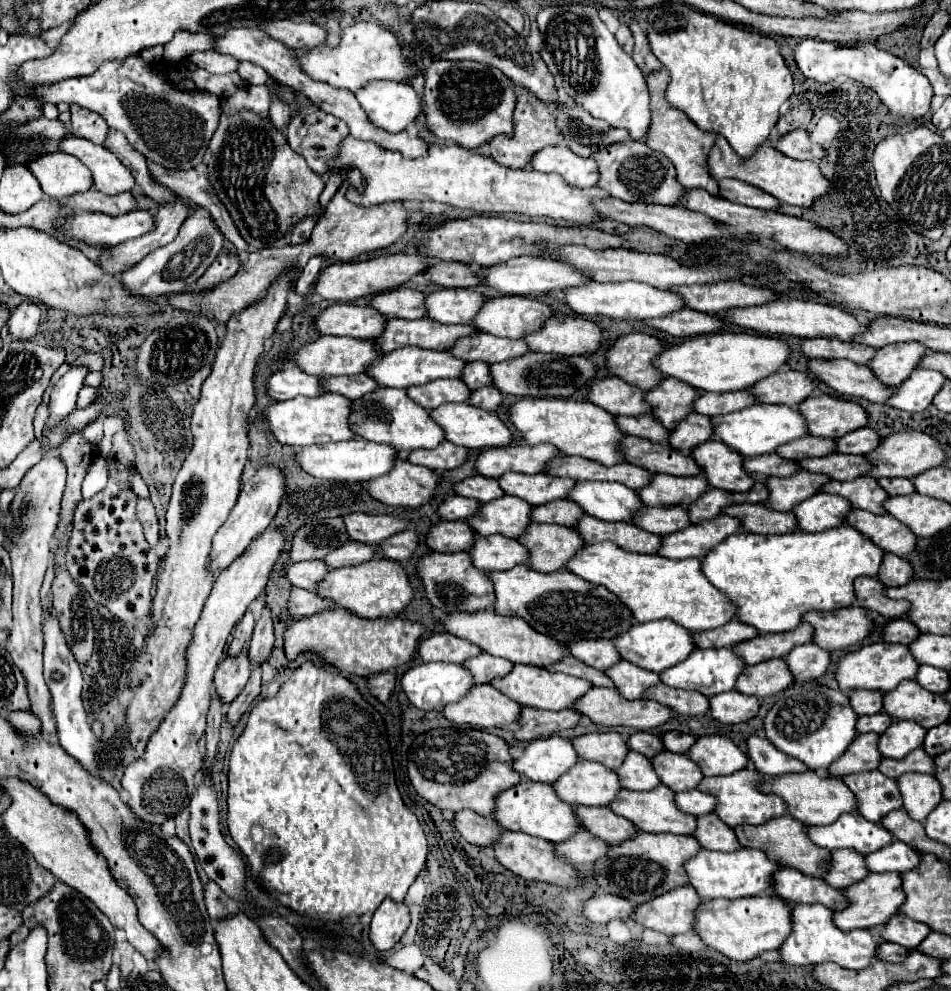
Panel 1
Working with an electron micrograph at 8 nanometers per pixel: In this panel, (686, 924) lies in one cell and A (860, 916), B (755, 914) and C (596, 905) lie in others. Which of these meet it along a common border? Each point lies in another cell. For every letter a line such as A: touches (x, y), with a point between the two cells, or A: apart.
A: apart
B: touches (694, 915)
C: touches (633, 913)

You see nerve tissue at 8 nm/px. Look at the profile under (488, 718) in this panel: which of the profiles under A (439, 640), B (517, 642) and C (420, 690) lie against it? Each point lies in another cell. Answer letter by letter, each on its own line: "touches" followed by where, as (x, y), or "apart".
A: apart
B: apart
C: touches (460, 699)

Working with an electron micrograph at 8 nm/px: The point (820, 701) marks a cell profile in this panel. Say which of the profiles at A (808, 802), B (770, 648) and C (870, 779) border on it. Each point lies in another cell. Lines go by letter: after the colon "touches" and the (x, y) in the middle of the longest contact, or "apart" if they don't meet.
A: touches (817, 771)
B: apart
C: apart

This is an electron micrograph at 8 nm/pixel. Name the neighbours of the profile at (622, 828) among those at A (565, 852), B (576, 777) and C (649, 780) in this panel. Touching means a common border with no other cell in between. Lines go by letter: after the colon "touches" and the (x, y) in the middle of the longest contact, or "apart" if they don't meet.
A: touches (596, 836)
B: touches (592, 805)
C: apart

